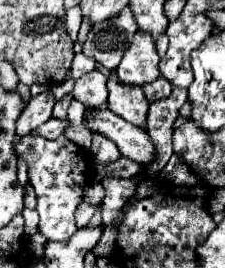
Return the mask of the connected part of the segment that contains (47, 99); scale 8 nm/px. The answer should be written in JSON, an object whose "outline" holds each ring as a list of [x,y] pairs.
{"outline":[[[49,90],[39,96],[31,96],[23,114],[17,120],[17,136],[27,136],[27,134],[31,134],[33,128],[47,122],[51,118],[53,106],[55,106],[55,98]]]}

